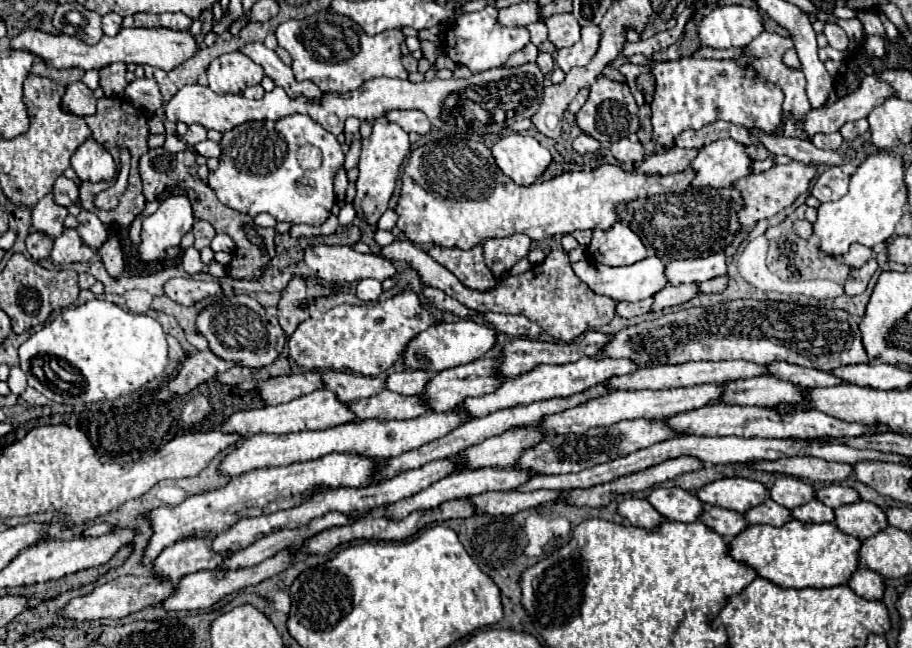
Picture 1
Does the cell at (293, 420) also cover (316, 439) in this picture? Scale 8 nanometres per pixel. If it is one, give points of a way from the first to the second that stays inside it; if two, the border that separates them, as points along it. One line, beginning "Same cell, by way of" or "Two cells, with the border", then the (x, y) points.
Two cells, with the border (242, 439), (262, 433), (290, 434), (309, 430), (326, 430), (327, 428), (333, 428), (333, 426), (338, 426), (339, 424), (348, 424), (353, 421)

